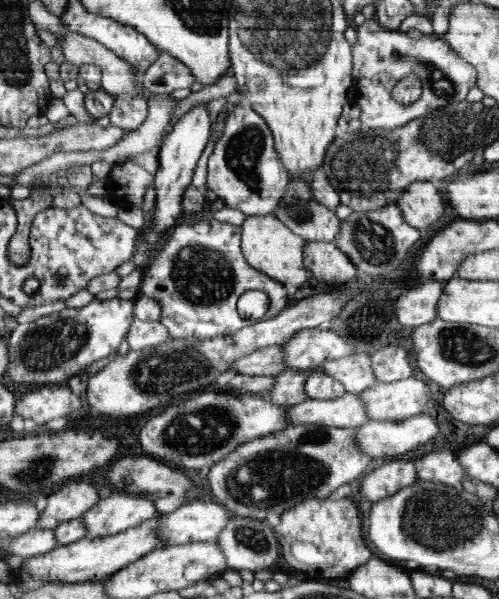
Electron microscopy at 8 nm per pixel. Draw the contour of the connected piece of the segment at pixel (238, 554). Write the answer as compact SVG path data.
M233 516L225 529L221 529L220 536L215 541L227 556L229 570L244 568L254 572L261 569L269 569L277 560L280 553L280 544L275 536L273 528L265 519L261 521L249 517Z

